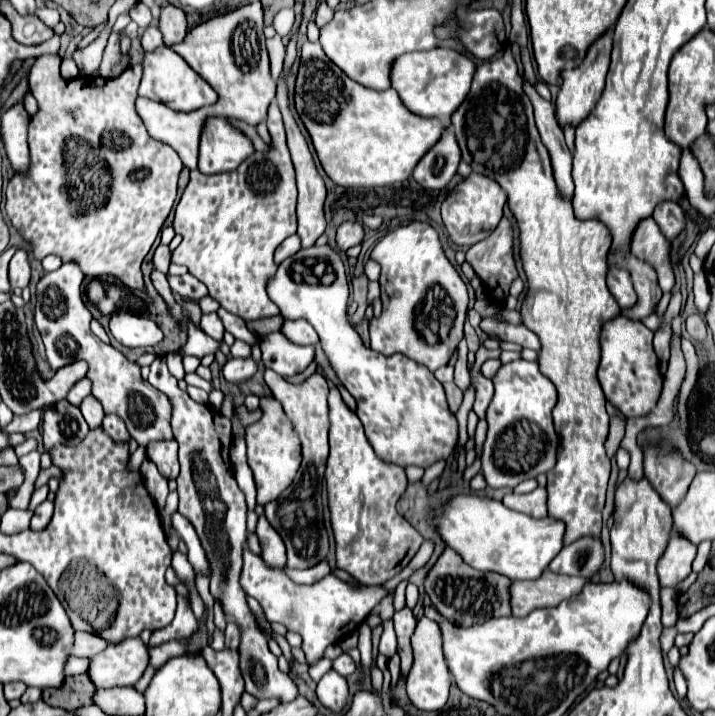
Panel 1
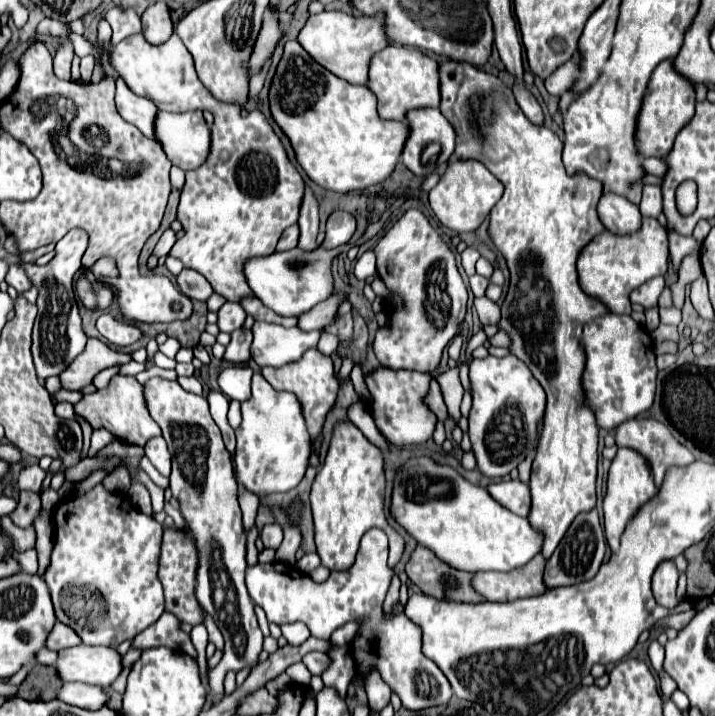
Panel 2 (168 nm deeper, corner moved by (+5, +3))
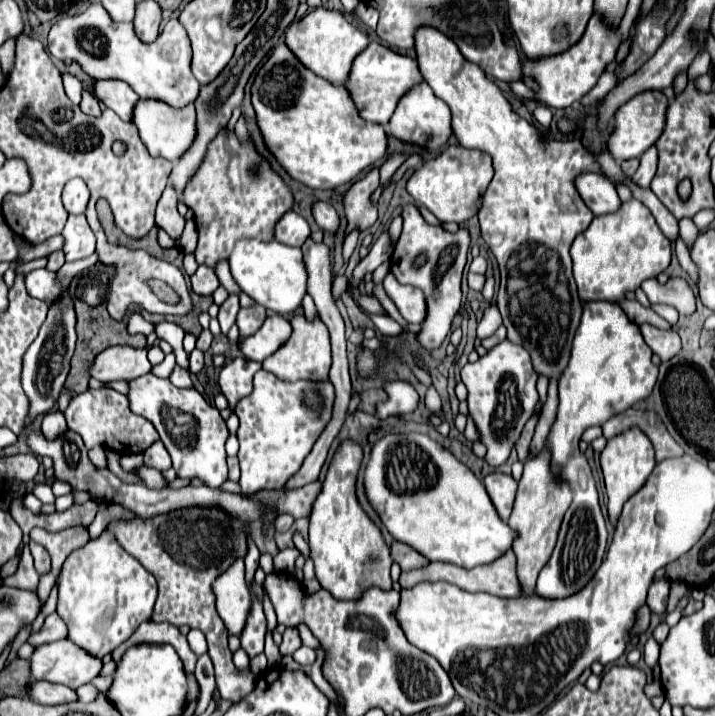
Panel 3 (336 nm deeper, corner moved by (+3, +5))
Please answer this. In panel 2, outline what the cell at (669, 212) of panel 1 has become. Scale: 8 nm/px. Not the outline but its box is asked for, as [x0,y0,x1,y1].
[640,185,662,217]

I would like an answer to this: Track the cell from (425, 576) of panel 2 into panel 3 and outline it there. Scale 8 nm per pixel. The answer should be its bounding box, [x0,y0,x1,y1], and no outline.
[392,541,430,571]

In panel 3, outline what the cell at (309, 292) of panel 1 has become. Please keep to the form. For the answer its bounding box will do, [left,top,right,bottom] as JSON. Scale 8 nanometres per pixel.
[228,239,308,315]

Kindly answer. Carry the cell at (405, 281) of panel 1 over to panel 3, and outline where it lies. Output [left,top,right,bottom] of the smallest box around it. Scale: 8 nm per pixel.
[390,205,470,351]

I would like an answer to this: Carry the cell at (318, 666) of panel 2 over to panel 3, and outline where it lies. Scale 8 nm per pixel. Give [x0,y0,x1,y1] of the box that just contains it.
[292,645,316,665]

